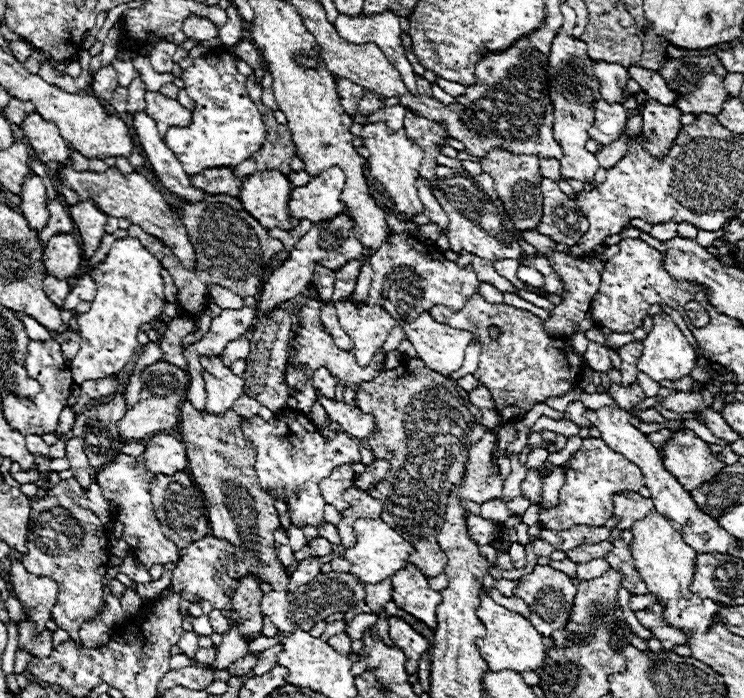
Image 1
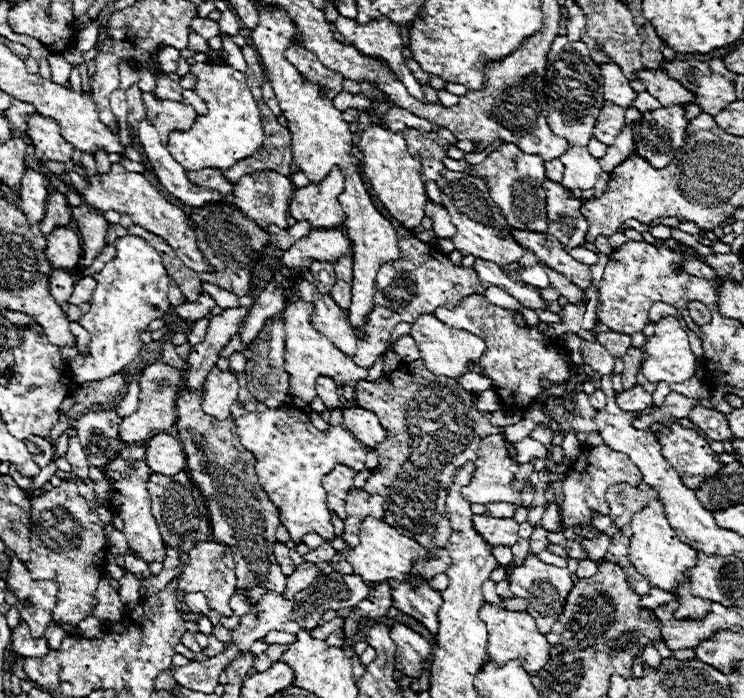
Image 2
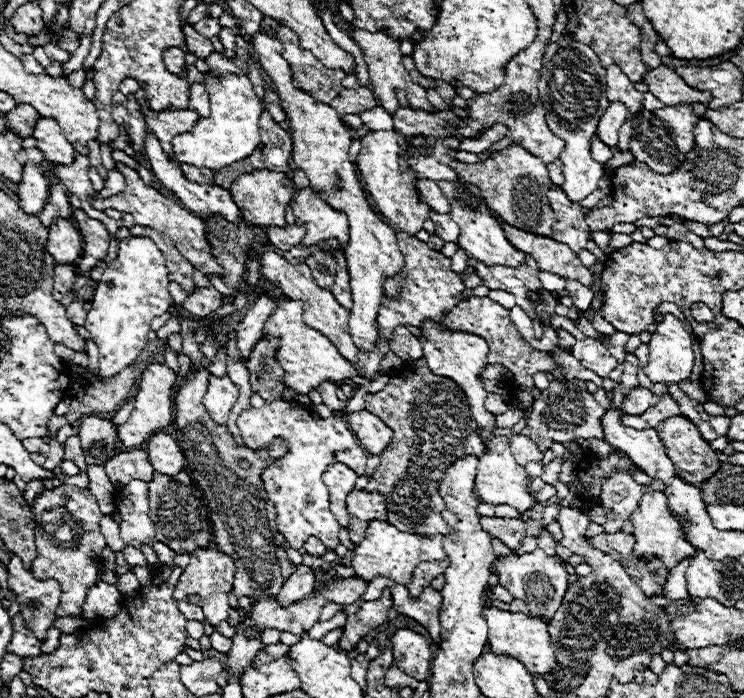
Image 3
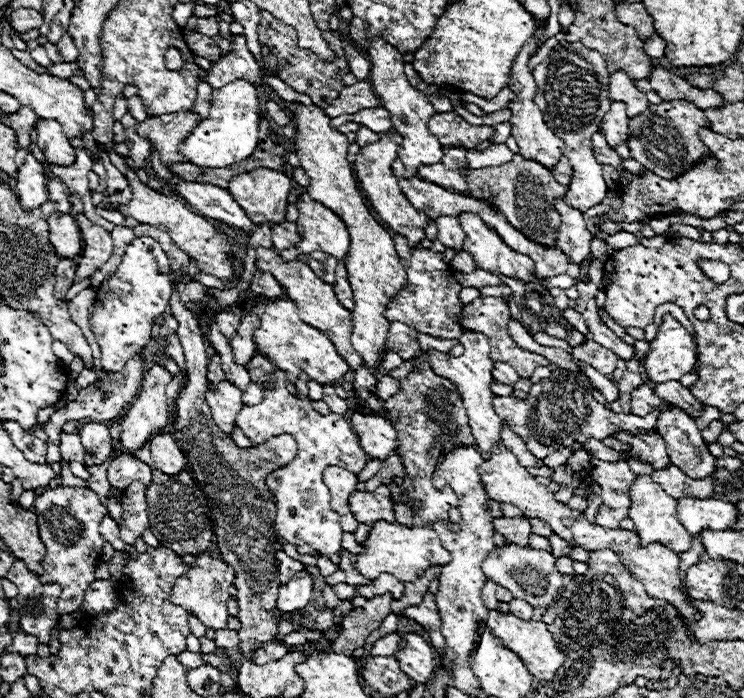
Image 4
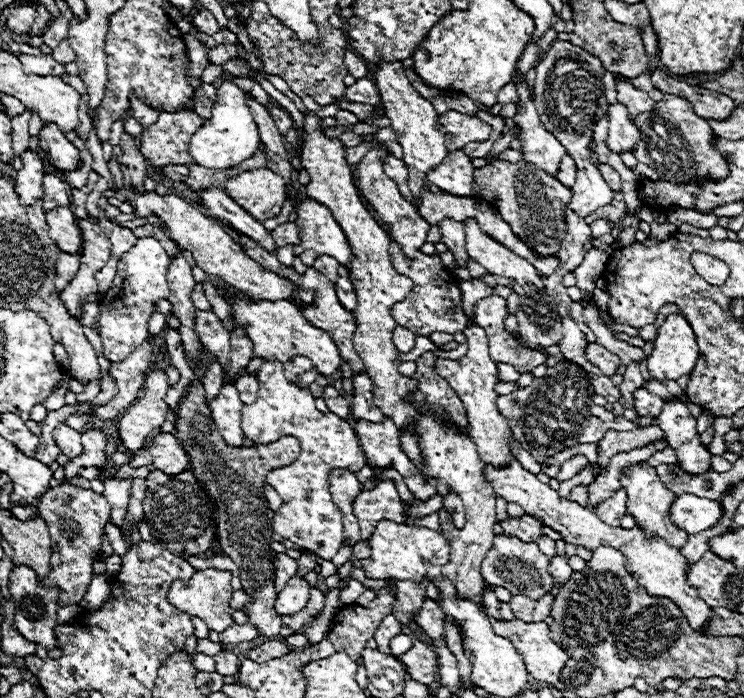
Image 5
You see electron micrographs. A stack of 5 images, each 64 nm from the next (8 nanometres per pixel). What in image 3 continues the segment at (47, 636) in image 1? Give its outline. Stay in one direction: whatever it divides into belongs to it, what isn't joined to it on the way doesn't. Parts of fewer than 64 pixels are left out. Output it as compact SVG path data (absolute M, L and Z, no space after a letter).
M16 614L12 618L12 642L10 642L8 650L12 654L18 654L18 656L26 658L26 656L40 656L42 654L40 646L42 646L42 642L30 630L26 630L26 626L22 622L22 616Z

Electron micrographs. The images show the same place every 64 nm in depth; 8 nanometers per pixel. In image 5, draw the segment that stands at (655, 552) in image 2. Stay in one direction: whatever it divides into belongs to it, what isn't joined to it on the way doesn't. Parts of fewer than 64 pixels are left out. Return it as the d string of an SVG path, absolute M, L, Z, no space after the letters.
M634 462L634 464L628 466L628 470L630 470L628 476L626 476L626 474L620 476L620 484L622 484L622 488L624 488L626 494L628 494L628 502L626 502L628 514L632 514L632 516L636 518L636 524L644 526L644 530L646 530L648 534L662 536L662 538L666 538L666 542L670 542L672 546L682 548L684 542L688 540L688 534L686 534L684 530L678 530L678 528L670 522L670 514L668 514L670 502L676 498L676 494L664 486L664 482L662 482L662 478L658 476L656 468L648 466L646 462Z

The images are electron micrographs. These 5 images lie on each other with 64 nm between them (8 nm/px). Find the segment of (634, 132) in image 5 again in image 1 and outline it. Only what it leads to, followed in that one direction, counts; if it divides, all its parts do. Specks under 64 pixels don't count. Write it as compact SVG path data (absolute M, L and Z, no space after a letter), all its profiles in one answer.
M598 100L594 104L594 126L590 128L590 138L600 144L614 142L626 128L626 110L622 104L608 104Z

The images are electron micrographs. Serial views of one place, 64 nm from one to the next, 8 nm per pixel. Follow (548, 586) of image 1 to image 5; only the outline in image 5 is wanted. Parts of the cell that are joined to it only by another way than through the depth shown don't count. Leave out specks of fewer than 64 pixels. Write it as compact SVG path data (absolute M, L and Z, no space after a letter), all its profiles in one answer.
M502 532L494 536L494 544L480 564L480 572L488 586L502 586L512 594L526 594L534 600L540 600L554 584L554 580L546 570L548 564L550 564L550 556L542 554L536 542L522 542L518 536L510 536Z

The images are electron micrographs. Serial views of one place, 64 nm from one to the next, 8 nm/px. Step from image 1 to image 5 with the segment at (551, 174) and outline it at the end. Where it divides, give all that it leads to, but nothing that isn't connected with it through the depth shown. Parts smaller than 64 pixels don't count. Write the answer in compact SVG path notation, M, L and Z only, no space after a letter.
M566 154L564 158L562 158L562 164L560 164L560 172L558 172L558 180L562 182L562 184L566 184L566 186L574 186L574 182L576 182L576 164L574 164L574 160Z

